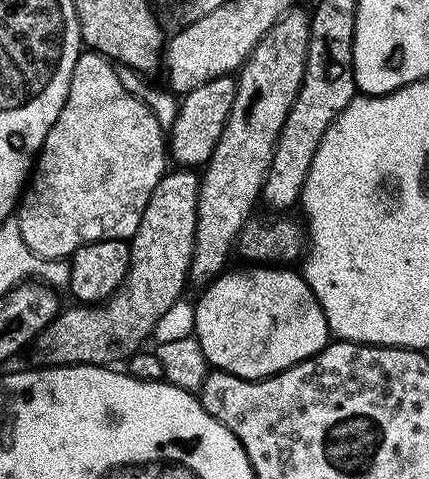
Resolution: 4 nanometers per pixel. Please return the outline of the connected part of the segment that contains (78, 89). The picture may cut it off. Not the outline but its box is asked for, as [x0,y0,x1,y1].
[17,49,168,260]

